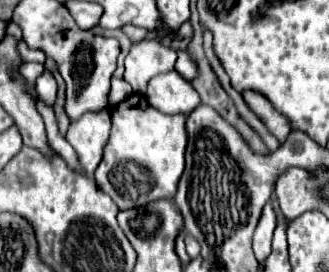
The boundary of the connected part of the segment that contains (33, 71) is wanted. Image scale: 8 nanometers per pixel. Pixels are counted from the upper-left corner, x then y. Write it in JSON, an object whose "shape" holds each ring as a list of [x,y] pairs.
{"shape":[[[26,62],[26,64],[22,66],[22,74],[26,76],[28,82],[34,82],[42,72],[44,72],[44,66],[38,64],[38,62]]]}

